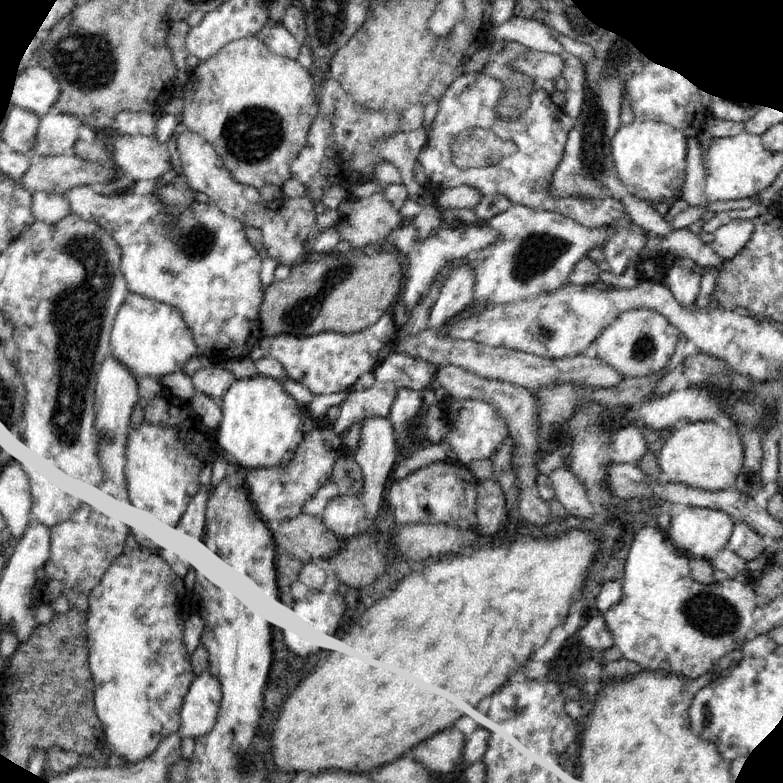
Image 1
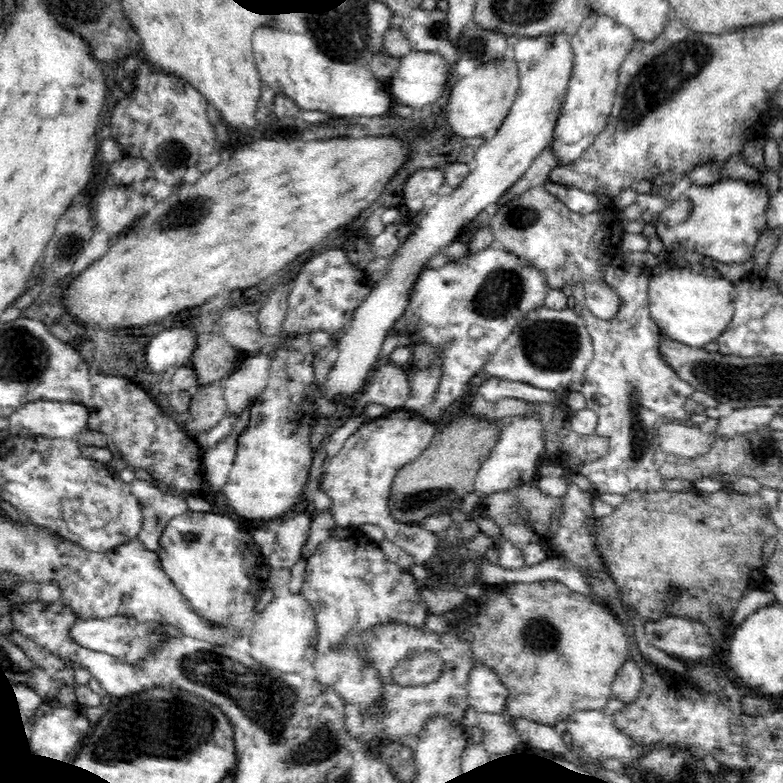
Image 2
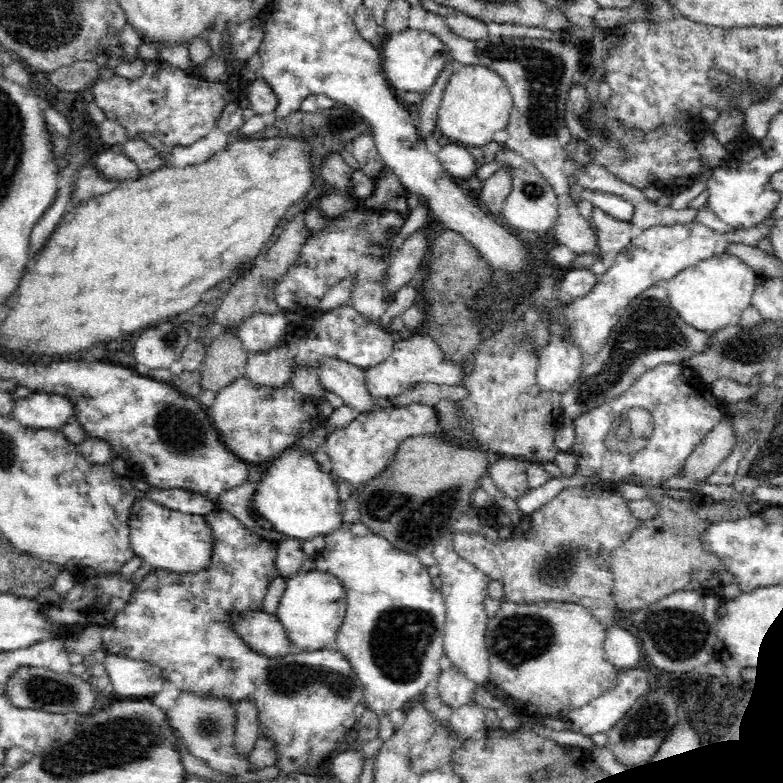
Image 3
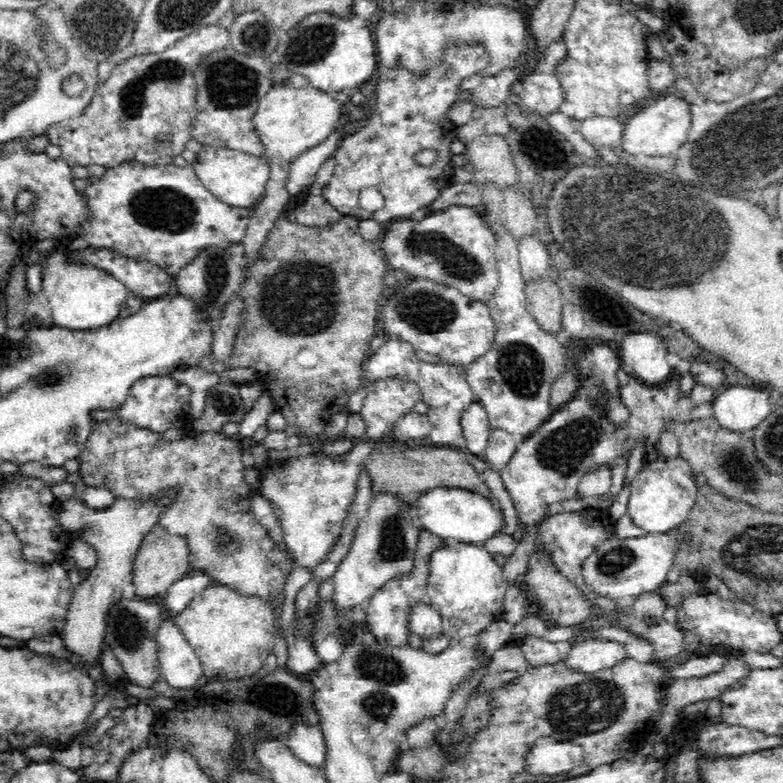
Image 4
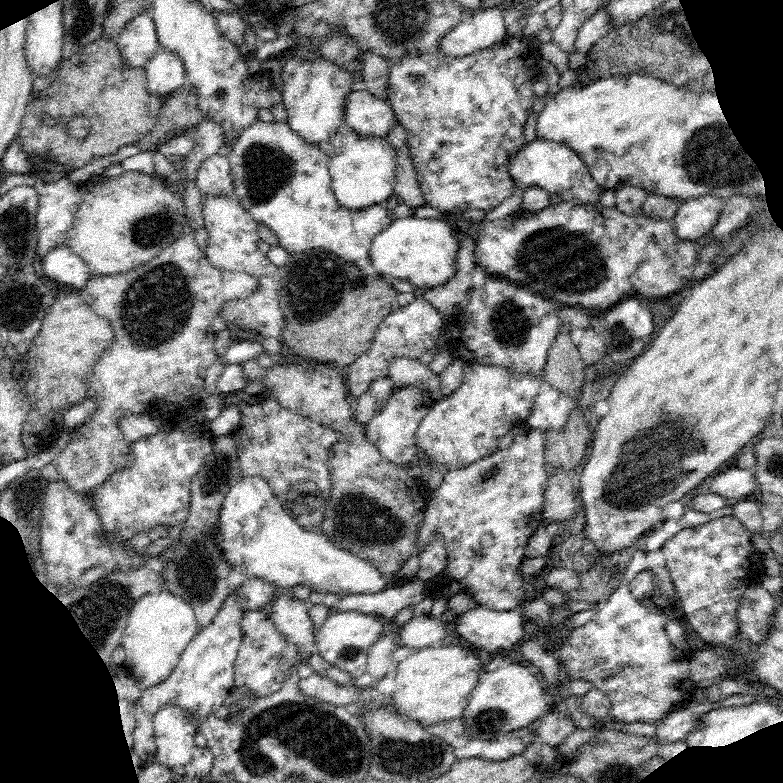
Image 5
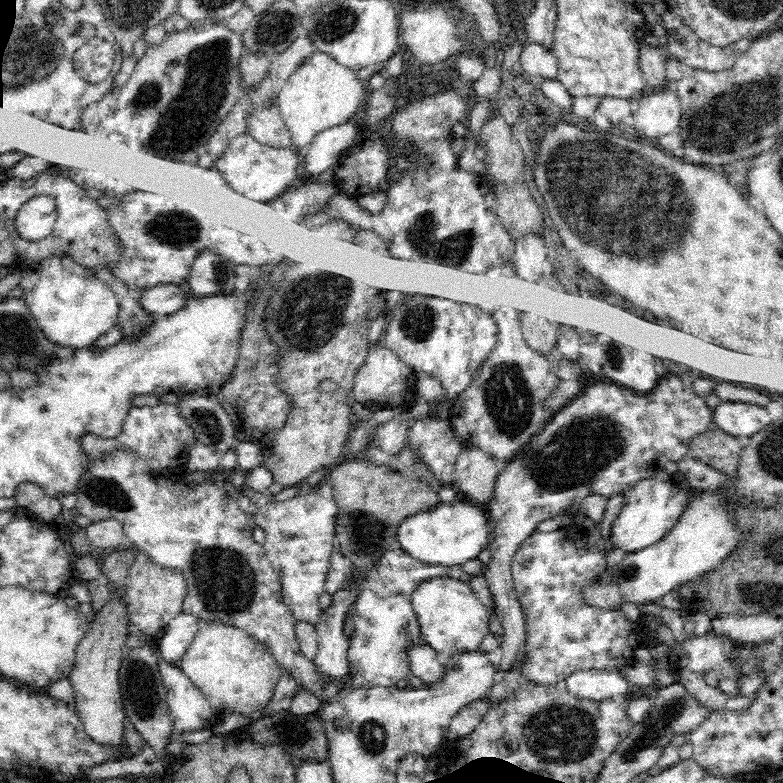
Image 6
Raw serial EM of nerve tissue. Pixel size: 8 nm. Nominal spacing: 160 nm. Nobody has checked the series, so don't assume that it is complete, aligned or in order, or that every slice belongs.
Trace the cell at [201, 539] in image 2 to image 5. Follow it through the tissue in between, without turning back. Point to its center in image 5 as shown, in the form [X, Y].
[557, 168]

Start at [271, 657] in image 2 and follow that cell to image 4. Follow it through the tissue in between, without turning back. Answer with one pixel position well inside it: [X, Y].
[467, 585]

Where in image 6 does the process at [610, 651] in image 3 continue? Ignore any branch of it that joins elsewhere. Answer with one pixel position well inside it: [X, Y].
[177, 638]

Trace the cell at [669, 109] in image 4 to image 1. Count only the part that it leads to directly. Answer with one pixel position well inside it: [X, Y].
[440, 754]

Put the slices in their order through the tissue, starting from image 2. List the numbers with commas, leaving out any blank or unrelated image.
2, 1, 3, 5, 6, 4

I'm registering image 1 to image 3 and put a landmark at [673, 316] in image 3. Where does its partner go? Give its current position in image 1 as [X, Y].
[609, 171]

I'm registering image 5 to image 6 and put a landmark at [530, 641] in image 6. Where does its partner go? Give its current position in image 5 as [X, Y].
[420, 119]

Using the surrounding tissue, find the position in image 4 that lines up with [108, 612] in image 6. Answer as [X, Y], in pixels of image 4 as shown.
[99, 581]

